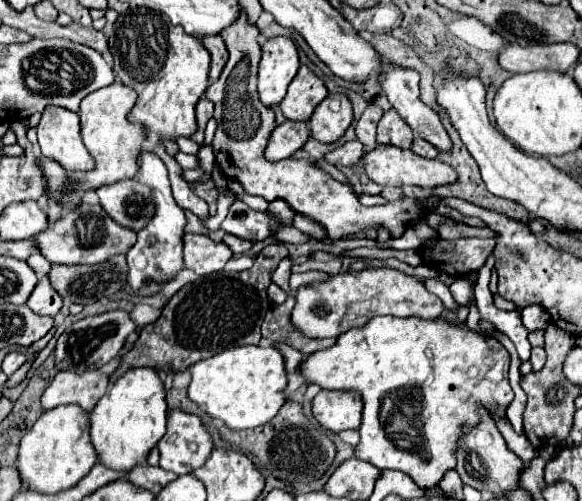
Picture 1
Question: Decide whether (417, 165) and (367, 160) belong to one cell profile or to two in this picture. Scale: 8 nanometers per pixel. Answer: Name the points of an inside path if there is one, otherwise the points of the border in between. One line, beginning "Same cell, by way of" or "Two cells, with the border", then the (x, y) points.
Same cell, by way of (392, 161)

